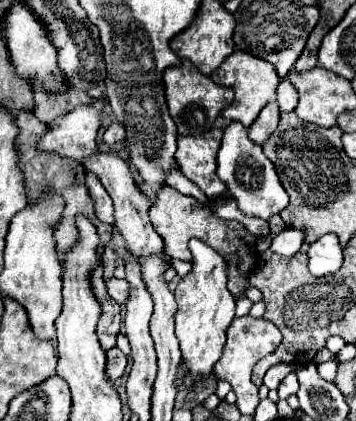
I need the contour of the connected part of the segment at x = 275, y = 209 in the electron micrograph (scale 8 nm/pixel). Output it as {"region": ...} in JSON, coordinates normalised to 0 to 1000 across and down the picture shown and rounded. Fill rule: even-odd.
{"region":[[[652,292],[629,306],[624,349],[612,359],[612,420],[657,463],[669,496],[697,515],[753,525],[764,511],[781,511],[809,487],[809,458],[798,454],[764,382],[736,363],[730,344],[697,330],[691,302],[680,292]]]}

